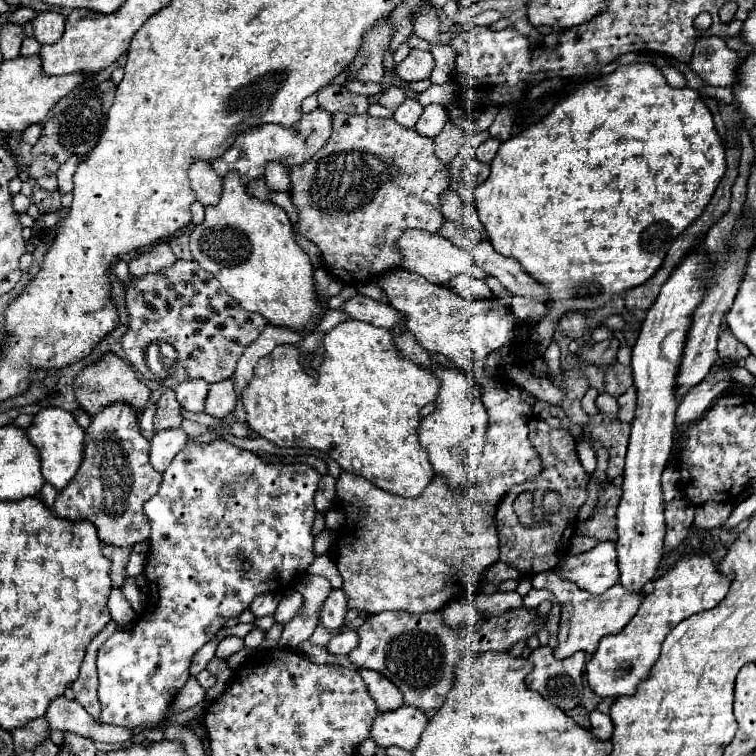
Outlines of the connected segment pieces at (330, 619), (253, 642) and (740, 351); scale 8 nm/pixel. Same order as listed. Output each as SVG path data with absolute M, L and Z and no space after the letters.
M333 589L323 603L321 611L321 625L327 629L339 629L345 623L345 613L347 613L347 595L343 591Z
M251 629L249 633L247 633L247 637L245 637L245 647L251 647L251 649L257 649L261 643L263 643L263 637L265 637L265 631L261 631L261 629Z
M723 331L719 335L719 361L721 359L745 359L749 357L749 351L745 345L741 345L741 341L737 341L733 337L731 331Z

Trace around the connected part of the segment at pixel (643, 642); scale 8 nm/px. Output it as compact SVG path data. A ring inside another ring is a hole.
M693 553L677 561L675 567L655 583L655 591L645 595L637 615L625 625L625 629L599 641L597 651L587 661L589 687L599 697L633 695L637 685L647 679L649 669L655 665L665 635L691 613L713 609L727 595L731 581L733 575L723 575L707 553Z

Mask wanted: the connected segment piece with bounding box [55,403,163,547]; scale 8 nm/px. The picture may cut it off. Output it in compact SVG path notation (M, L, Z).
M113 403L91 419L91 427L85 431L85 457L77 471L77 477L71 479L71 483L59 493L55 501L57 517L65 517L69 521L91 521L97 527L99 539L115 547L133 547L135 543L149 539L151 529L143 513L143 503L157 493L163 477L149 463L149 441L143 437L137 417L139 415L129 405Z

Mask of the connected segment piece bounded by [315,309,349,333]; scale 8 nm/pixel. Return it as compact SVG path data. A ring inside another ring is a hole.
M327 309L325 315L323 315L323 319L321 319L321 323L317 325L315 333L319 333L319 331L325 331L325 333L327 333L331 327L337 327L339 323L343 323L343 321L347 321L347 319L349 319L349 315L347 315L345 311L335 313L333 309Z

